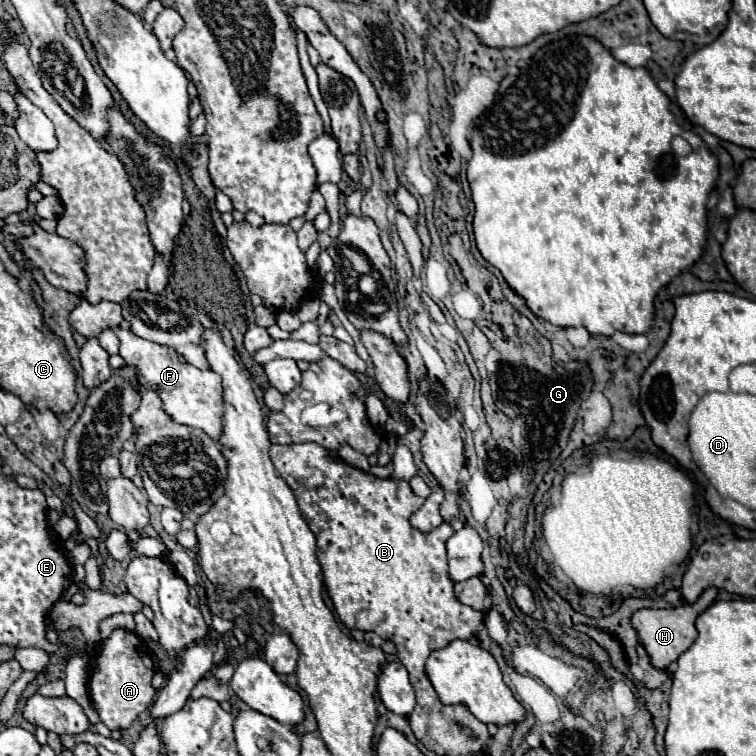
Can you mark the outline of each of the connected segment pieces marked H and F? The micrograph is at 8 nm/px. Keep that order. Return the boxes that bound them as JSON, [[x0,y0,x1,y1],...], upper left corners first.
[[632,589,718,671],[114,327,222,441]]

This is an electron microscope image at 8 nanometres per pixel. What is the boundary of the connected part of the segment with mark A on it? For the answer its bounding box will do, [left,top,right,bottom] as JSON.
[88,613,156,731]

